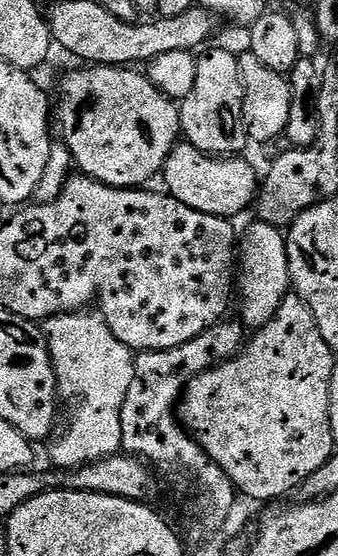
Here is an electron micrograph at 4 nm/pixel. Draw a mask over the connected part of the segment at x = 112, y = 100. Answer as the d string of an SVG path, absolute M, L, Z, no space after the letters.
M89 65L88 67L77 67L74 73L69 73L61 81L61 98L55 101L55 129L61 132L60 140L69 148L69 155L74 166L77 165L82 174L91 179L95 179L104 185L110 185L116 189L135 189L138 187L148 186L149 180L153 176L160 174L165 168L167 159L173 153L174 147L179 143L181 132L181 110L178 102L168 97L163 91L159 91L159 87L155 87L155 83L151 83L151 79L144 72L138 71L133 67L118 67L115 65Z

